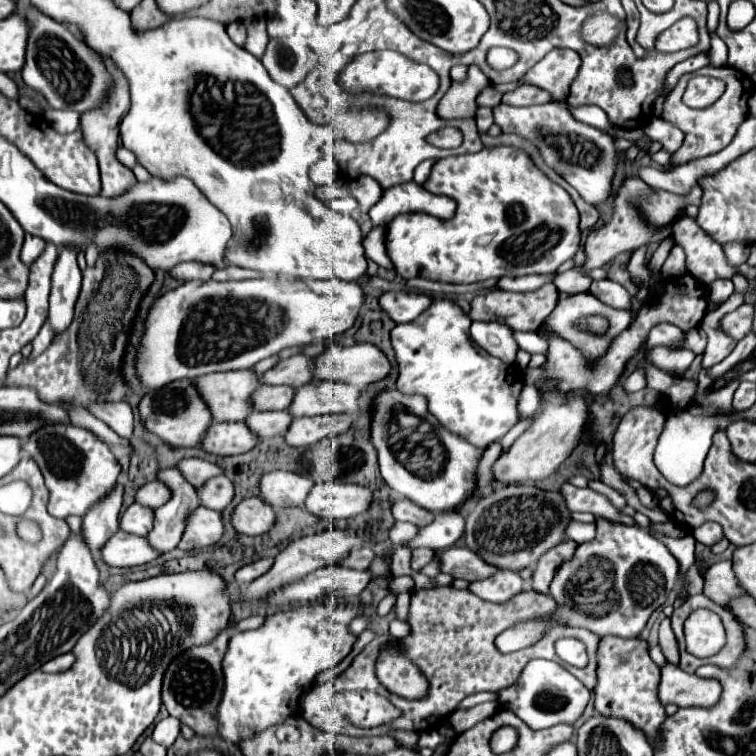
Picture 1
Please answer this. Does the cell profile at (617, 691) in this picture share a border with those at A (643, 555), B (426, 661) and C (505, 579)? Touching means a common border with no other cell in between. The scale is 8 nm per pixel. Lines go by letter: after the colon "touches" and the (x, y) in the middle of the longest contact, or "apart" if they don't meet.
A: touches (620, 636)
B: touches (596, 664)
C: apart

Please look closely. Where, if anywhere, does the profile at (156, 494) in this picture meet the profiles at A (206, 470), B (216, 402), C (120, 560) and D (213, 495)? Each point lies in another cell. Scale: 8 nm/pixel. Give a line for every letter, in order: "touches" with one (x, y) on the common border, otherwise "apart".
A: apart
B: apart
C: apart
D: apart

